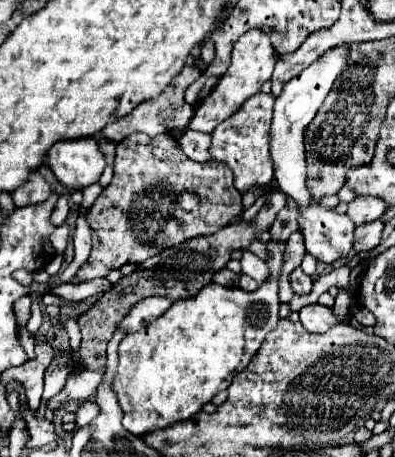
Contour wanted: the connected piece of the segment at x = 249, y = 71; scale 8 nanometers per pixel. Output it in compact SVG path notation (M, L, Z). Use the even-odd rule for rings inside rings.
M248 30L232 50L232 64L226 70L226 74L218 80L214 90L200 102L200 106L194 110L194 116L190 120L190 128L198 132L212 132L220 122L224 122L230 114L234 114L250 96L254 96L266 80L270 80L274 64L278 60L278 54L274 52L274 46L270 44L270 38L264 36L260 30Z

